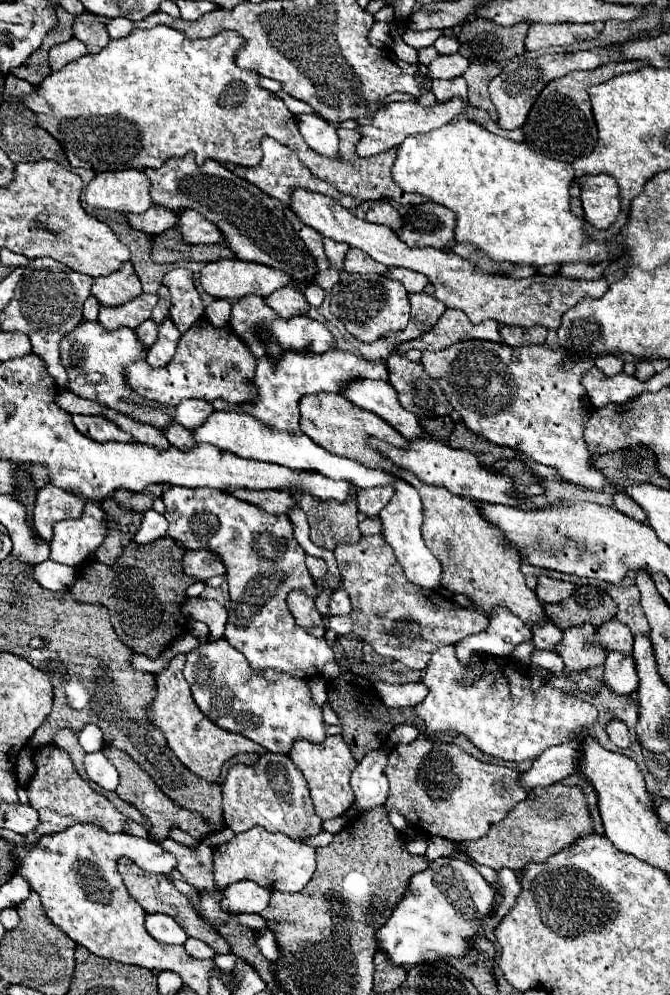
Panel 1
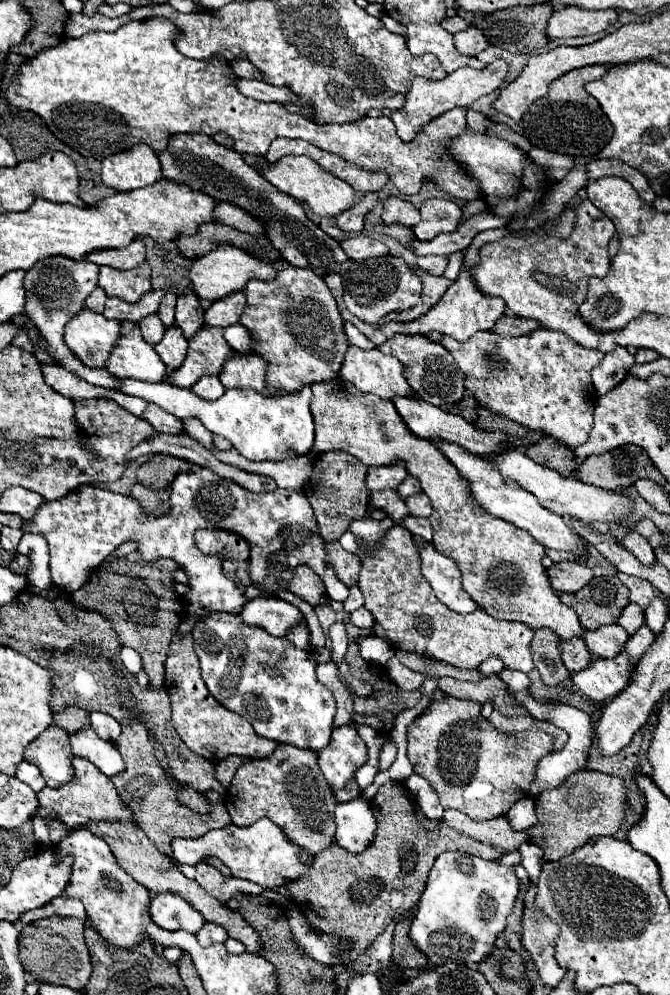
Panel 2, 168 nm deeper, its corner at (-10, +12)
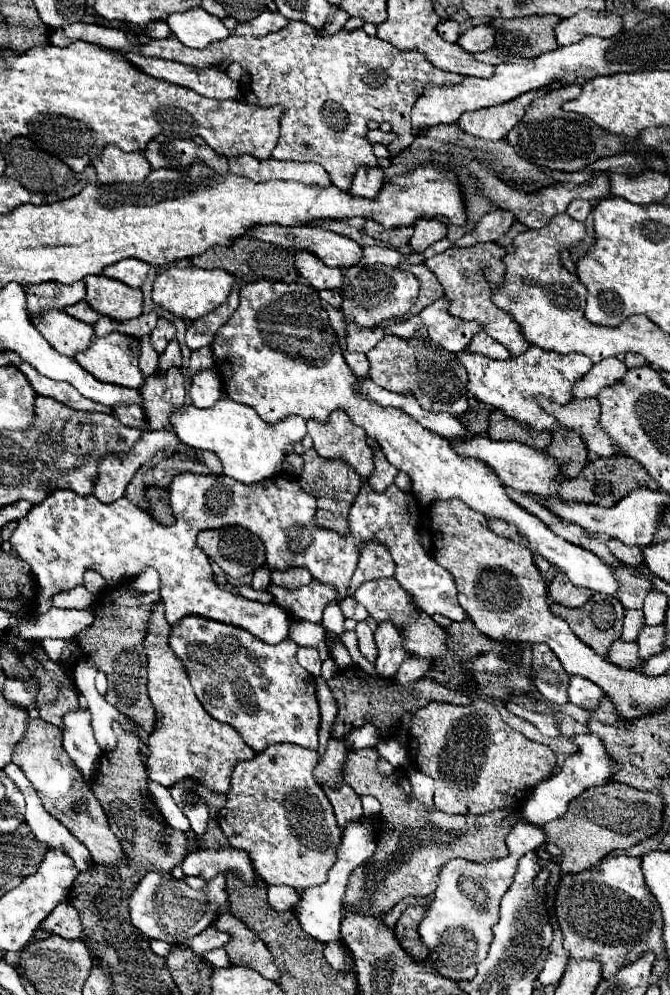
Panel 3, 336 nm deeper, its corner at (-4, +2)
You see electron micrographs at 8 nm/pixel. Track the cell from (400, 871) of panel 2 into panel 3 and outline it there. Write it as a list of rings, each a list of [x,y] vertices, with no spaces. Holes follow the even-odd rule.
[[[360,749],[360,751],[350,751],[346,757],[346,765],[344,765],[344,781],[358,793],[358,795],[372,795],[380,801],[382,809],[380,809],[380,819],[384,823],[388,823],[392,829],[388,833],[378,833],[376,835],[376,853],[370,861],[362,863],[358,869],[354,869],[354,873],[348,879],[346,885],[346,895],[342,899],[342,917],[348,917],[348,913],[366,913],[370,917],[382,917],[386,913],[390,913],[394,909],[394,905],[406,897],[428,897],[434,893],[436,889],[436,875],[438,869],[448,861],[448,859],[468,859],[468,861],[494,861],[494,859],[502,859],[508,855],[508,847],[504,843],[510,827],[520,821],[520,813],[518,809],[502,809],[502,811],[494,811],[488,815],[458,815],[458,817],[448,817],[446,813],[428,813],[420,801],[416,801],[412,797],[412,793],[408,795],[404,791],[404,787],[400,785],[398,775],[380,775],[376,771],[376,761],[378,761],[378,751],[376,749]]]

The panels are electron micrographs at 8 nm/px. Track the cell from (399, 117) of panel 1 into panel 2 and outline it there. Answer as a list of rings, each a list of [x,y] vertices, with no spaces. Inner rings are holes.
[[[498,59],[498,61],[492,61],[486,69],[478,71],[478,69],[472,69],[472,67],[462,67],[462,69],[456,69],[452,71],[450,75],[446,75],[444,79],[440,81],[432,81],[432,79],[424,79],[424,77],[416,77],[412,81],[412,87],[410,91],[406,93],[406,105],[400,109],[400,111],[394,111],[392,113],[392,121],[396,125],[396,133],[402,141],[412,141],[418,131],[428,125],[432,119],[440,117],[442,113],[454,109],[454,107],[468,107],[472,101],[476,101],[478,97],[482,95],[488,95],[496,89],[502,87],[502,83],[506,81],[508,77],[508,63],[504,59]]]

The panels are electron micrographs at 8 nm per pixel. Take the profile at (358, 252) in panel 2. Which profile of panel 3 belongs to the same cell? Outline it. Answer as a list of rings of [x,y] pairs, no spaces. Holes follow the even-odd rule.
[[[254,225],[252,229],[246,231],[248,237],[256,239],[256,241],[266,241],[266,243],[272,243],[272,245],[280,245],[284,249],[308,249],[312,253],[318,253],[318,257],[330,265],[330,267],[352,267],[352,265],[358,265],[358,261],[362,259],[362,247],[348,239],[348,237],[342,237],[338,233],[332,233],[332,231],[326,231],[326,229],[320,229],[320,227],[306,227],[306,225],[300,225],[300,227],[284,227],[284,225]]]

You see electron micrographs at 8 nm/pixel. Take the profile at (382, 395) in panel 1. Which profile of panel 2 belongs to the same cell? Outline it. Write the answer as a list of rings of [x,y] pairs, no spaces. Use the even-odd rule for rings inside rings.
[[[394,397],[392,403],[396,405],[396,411],[398,411],[398,415],[402,417],[408,429],[410,429],[410,433],[414,433],[416,437],[422,437],[422,439],[440,437],[440,439],[446,439],[446,441],[454,441],[454,443],[462,445],[464,449],[470,449],[472,453],[484,455],[484,457],[496,455],[496,453],[500,453],[500,451],[506,447],[506,441],[508,441],[506,435],[500,437],[500,433],[482,431],[482,429],[474,427],[472,423],[468,423],[464,417],[446,413],[446,411],[442,411],[440,407],[428,405],[428,403],[422,401],[422,399],[414,399],[414,397]]]

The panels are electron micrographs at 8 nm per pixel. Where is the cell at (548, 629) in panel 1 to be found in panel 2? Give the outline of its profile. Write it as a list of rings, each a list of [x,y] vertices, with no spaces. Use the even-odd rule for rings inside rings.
[[[570,639],[570,641],[560,641],[560,651],[562,651],[562,661],[570,673],[576,673],[588,663],[592,663],[594,655],[588,651],[586,643],[582,639]]]

